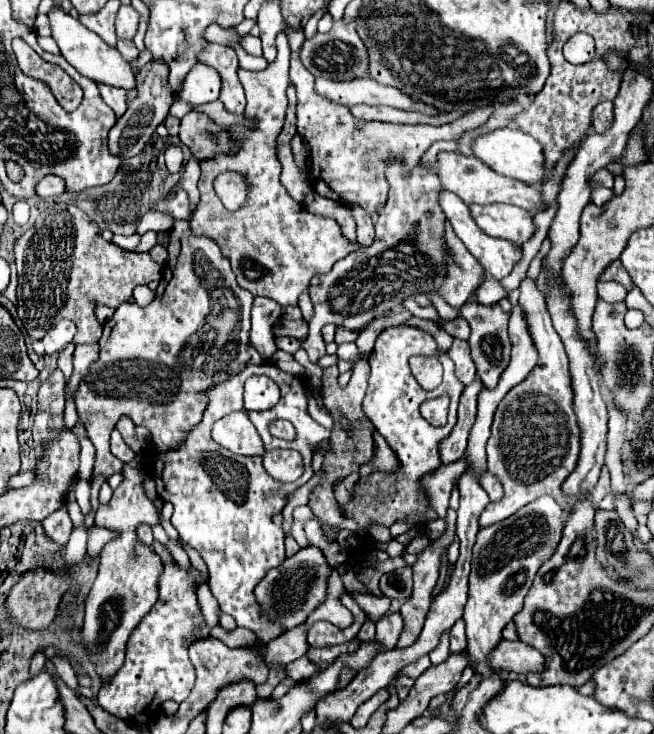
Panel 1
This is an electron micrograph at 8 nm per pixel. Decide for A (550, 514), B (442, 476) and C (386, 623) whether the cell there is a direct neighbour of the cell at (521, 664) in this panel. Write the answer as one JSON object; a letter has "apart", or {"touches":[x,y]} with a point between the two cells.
{"A":{"touches":[488,654]},"B":"apart","C":"apart"}

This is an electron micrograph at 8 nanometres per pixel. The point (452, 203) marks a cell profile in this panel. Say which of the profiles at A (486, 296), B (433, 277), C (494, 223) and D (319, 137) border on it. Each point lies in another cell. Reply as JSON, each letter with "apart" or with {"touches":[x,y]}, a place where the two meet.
{"A":{"touches":[492,277]},"B":{"touches":[440,206]},"C":{"touches":[486,232]},"D":"apart"}

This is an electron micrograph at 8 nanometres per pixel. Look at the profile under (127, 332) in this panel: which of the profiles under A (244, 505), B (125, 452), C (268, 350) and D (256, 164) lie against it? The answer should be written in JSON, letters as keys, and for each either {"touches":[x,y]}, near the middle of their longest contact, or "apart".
{"A":{"touches":[195,425]},"B":{"touches":[111,449]},"C":{"touches":[249,331]},"D":{"touches":[231,268]}}

